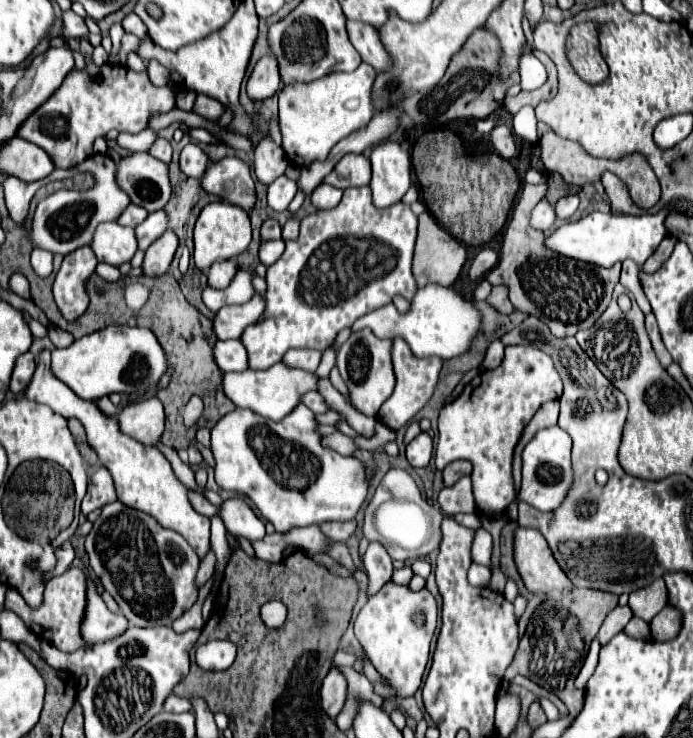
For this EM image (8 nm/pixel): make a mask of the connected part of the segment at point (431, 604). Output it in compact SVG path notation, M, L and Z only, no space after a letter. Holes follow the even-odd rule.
M393 581L385 583L377 595L373 595L355 619L355 635L363 649L367 651L373 667L385 683L373 683L373 691L383 699L389 697L411 697L421 685L423 671L427 667L430 655L431 637L435 633L437 621L437 603L435 597L421 589L417 593L409 591L405 585L395 585ZM423 613L425 623L417 625L415 615Z

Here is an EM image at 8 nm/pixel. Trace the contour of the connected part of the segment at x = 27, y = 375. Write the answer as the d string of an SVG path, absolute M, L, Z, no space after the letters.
M23 353L17 361L15 361L15 369L13 369L13 375L11 375L11 391L15 395L19 395L21 391L27 389L31 377L35 373L35 361L33 361L33 355L31 353Z

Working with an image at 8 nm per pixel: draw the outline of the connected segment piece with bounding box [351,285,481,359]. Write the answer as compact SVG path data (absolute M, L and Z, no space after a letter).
M425 285L423 289L417 289L413 301L409 303L407 313L399 313L395 305L389 303L357 319L351 331L371 329L373 335L379 339L401 337L417 357L437 355L441 359L453 359L465 353L465 349L469 349L469 341L473 341L473 337L479 333L479 327L481 327L481 317L473 307L473 301L463 299L451 287Z

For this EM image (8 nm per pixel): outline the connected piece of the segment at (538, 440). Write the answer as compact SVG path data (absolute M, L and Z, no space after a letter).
M553 425L535 433L535 437L523 449L523 483L519 501L529 503L539 511L553 511L565 499L571 485L571 441L569 435Z

